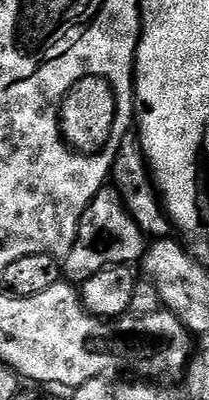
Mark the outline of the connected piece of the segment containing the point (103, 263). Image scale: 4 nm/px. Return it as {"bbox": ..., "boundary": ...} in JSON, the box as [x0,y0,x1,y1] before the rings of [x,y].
{"bbox":[65,187,147,283],"boundary":[[[104,187],[94,196],[92,203],[88,203],[88,207],[80,219],[80,231],[76,235],[76,243],[72,247],[72,251],[65,254],[65,280],[70,283],[81,283],[92,279],[92,275],[96,275],[96,271],[104,271],[104,267],[112,267],[113,265],[133,266],[135,263],[141,262],[147,248],[146,233],[140,231],[140,227],[136,227],[136,219],[132,219],[132,215],[128,215],[128,207],[124,205],[124,199],[120,199],[120,195],[112,187]]]}

